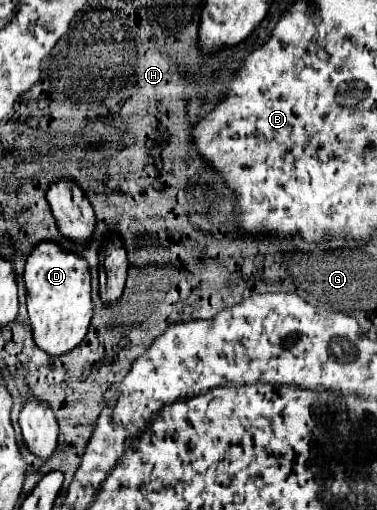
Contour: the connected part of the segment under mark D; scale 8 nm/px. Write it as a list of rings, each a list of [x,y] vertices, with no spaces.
[[[41,241],[27,257],[23,279],[35,343],[49,355],[61,355],[79,345],[93,317],[89,263],[83,257],[71,255],[55,241]]]

